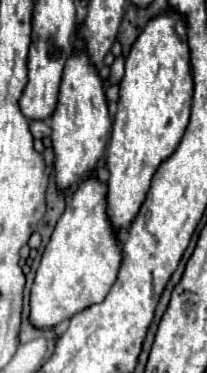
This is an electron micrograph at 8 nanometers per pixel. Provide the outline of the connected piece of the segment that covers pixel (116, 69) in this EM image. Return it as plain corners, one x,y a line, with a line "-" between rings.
117,57
115,61
113,61
113,65
111,65
111,75
109,75
109,79
105,79
105,85
117,85
119,81
121,81
121,77
123,77
123,57

